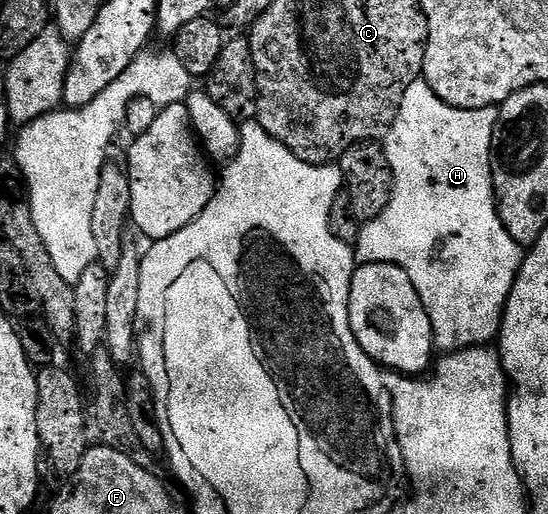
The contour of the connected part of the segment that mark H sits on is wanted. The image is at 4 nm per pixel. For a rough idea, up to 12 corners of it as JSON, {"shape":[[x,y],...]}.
{"shape":[[419,78],[358,264],[412,278],[442,354],[497,341],[523,245],[498,217],[497,107]]}

